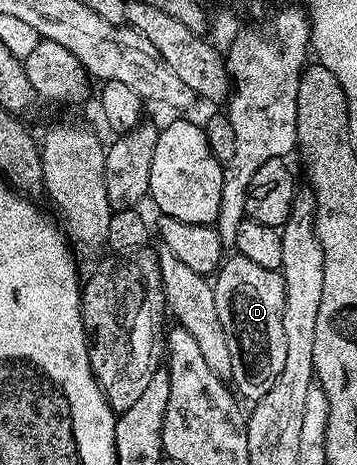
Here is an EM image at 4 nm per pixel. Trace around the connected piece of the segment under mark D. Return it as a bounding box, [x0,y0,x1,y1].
[212,256,286,400]

